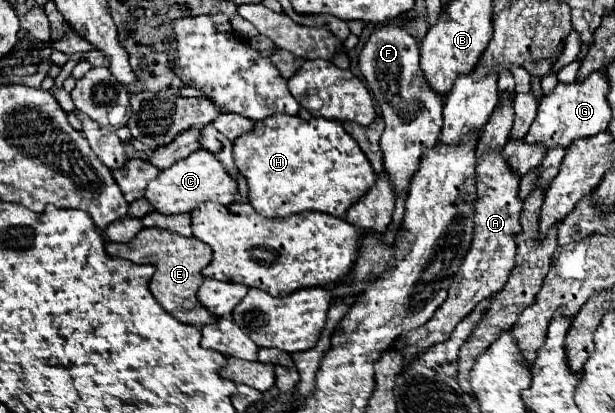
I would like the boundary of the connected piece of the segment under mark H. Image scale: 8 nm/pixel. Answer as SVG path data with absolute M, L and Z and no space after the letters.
M289 115L265 117L255 123L253 131L243 133L235 139L233 153L235 165L247 177L249 203L257 213L265 217L289 217L303 211L321 211L333 217L345 217L353 201L357 201L357 197L361 197L361 193L365 193L377 179L369 159L359 149L357 141L349 133L345 133L339 121L325 117L313 117L309 121Z

